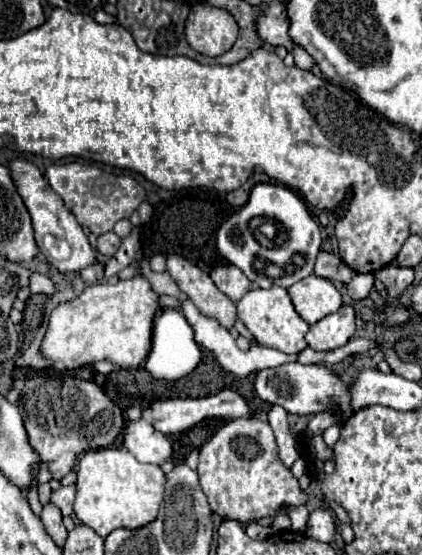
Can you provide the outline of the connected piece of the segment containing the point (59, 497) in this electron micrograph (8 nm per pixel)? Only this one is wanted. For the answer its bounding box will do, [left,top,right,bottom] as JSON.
[51,485,75,515]

